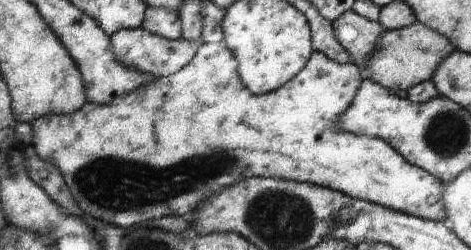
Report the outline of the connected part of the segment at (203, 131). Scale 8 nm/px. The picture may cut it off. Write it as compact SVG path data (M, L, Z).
M223 41L217 43L200 43L192 60L174 74L158 77L145 87L139 87L123 97L114 99L107 105L94 104L86 101L76 112L67 115L46 115L29 122L31 128L31 146L34 148L37 158L42 162L55 166L64 178L71 197L86 216L99 220L104 224L115 225L119 228L132 228L138 223L144 223L152 219L162 217L182 216L197 206L198 202L205 199L209 194L215 193L219 188L236 184L248 176L270 176L270 178L284 178L284 180L296 180L318 184L319 187L329 188L355 199L362 199L398 212L409 214L424 220L446 222L445 208L442 204L441 183L429 172L419 169L413 164L408 164L389 144L383 140L345 133L337 128L337 118L350 104L356 90L362 80L358 67L354 62L348 64L336 64L326 58L322 53L312 51L304 68L289 80L286 84L263 95L250 94L242 86L236 72L237 62L232 53L226 48Z

